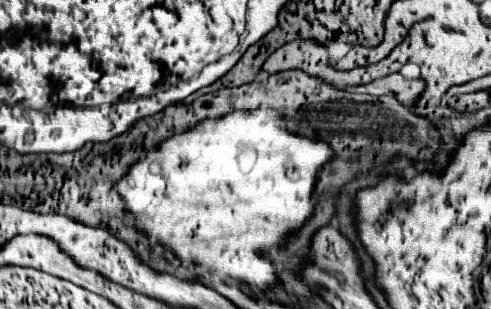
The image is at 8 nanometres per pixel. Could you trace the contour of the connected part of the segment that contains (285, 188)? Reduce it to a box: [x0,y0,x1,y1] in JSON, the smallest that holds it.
[117,108,333,288]

